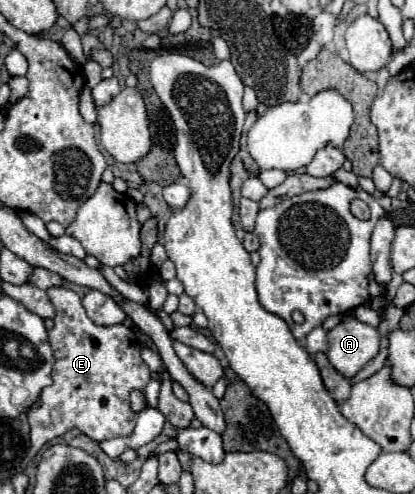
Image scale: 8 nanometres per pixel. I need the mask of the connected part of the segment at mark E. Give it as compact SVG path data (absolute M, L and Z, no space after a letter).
M51 287L47 289L47 295L55 307L55 327L49 331L49 341L55 353L55 365L53 365L53 385L43 389L41 393L41 405L31 407L27 411L29 425L31 425L31 447L29 447L29 461L35 457L35 453L51 439L65 435L69 429L77 427L81 433L95 441L105 441L113 437L129 435L135 427L135 413L129 409L129 391L131 389L145 389L149 383L151 371L143 363L139 355L139 343L131 329L125 325L111 325L111 327L99 327L95 325L81 305L81 297L67 289L67 287Z

